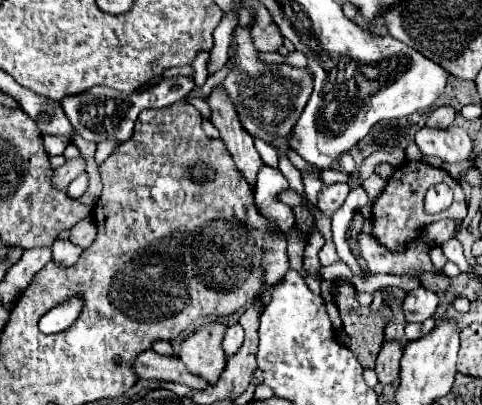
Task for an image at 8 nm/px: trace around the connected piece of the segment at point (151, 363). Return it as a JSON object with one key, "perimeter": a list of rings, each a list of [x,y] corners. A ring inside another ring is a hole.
{"perimeter":[[[146,350],[138,354],[132,370],[136,372],[138,378],[144,378],[144,380],[150,380],[150,378],[170,380],[170,382],[188,384],[192,388],[206,388],[204,380],[200,380],[198,376],[192,376],[178,358],[166,358],[156,354],[154,350]]]}

